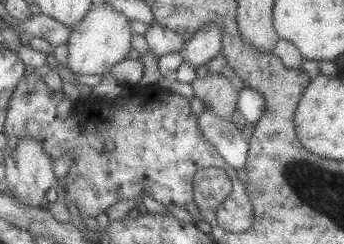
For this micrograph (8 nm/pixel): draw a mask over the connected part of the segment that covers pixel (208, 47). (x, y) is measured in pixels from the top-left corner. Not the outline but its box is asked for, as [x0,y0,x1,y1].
[184,25,223,67]

